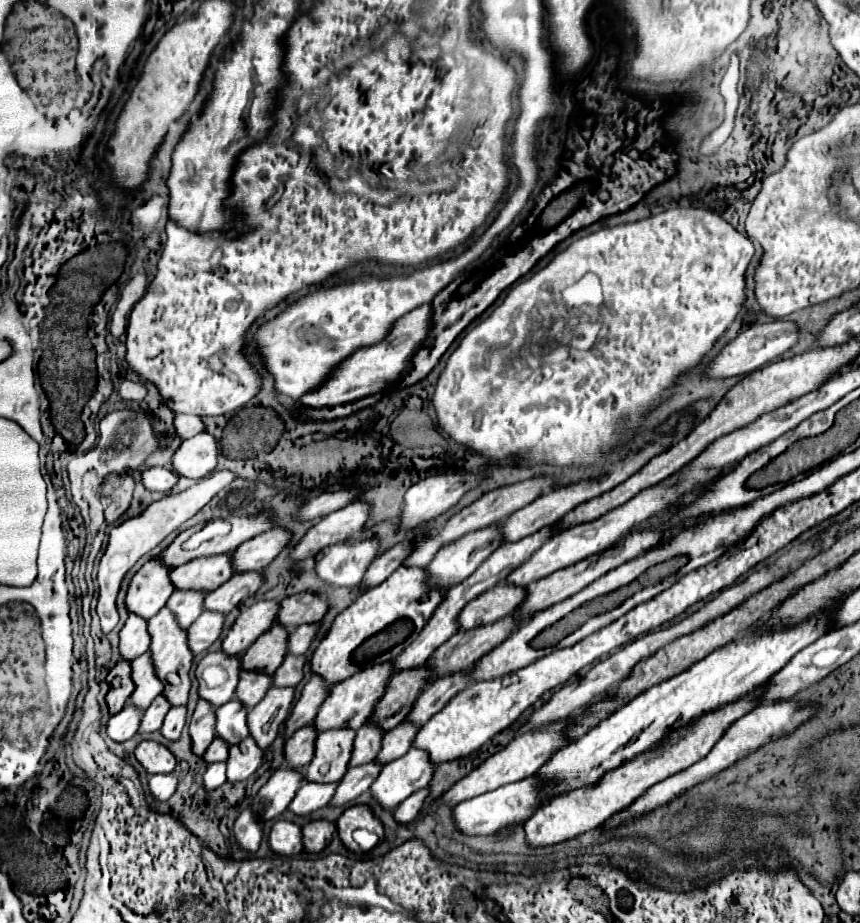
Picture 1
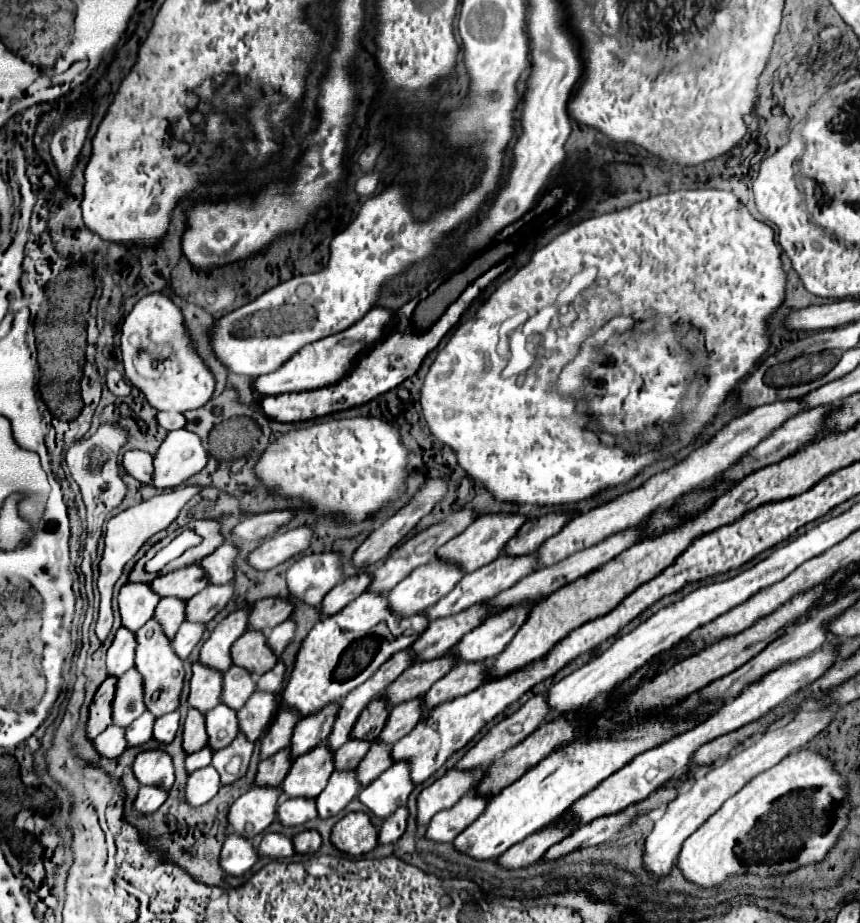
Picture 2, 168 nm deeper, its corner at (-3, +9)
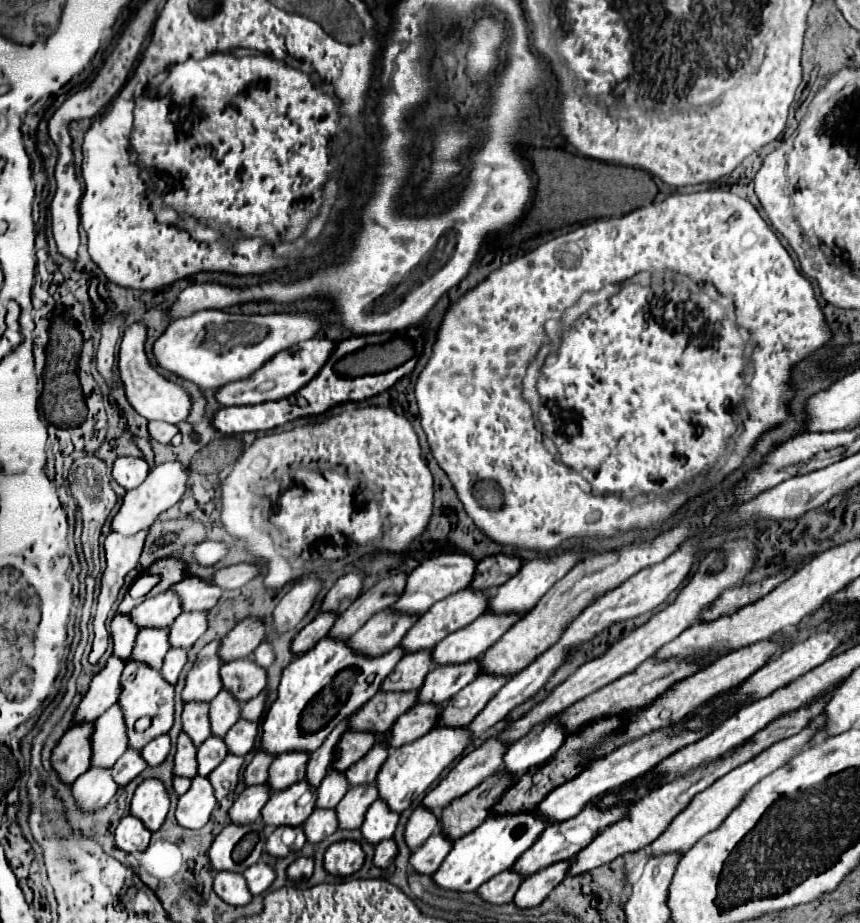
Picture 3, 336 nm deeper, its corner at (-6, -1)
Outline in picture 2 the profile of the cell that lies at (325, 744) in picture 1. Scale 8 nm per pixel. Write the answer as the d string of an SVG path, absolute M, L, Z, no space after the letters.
M323 744L311 750L311 754L303 754L303 758L291 762L281 784L281 794L287 798L317 798L333 772L331 756L331 750Z

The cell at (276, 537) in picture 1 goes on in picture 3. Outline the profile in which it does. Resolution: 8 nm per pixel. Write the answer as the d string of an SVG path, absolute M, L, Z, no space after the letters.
M198 576L184 578L182 582L174 584L172 590L180 596L184 612L210 610L214 608L214 604L218 604L222 596L222 588L212 586L210 578L198 578Z

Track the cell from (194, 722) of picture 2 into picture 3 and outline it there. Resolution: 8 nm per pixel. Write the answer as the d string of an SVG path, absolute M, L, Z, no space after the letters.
M182 732L178 736L178 750L176 750L176 758L174 758L174 774L194 778L196 772L198 772L198 762L196 762L194 742L190 740L190 736L186 736L186 732Z

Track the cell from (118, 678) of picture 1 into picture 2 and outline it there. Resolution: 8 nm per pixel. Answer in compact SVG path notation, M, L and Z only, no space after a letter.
M107 678L95 692L95 698L89 706L89 720L85 734L89 740L97 738L111 724L111 694L115 692L115 678Z

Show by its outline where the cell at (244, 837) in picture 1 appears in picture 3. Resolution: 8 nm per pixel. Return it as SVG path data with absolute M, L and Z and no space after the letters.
M216 872L214 892L228 904L248 904L252 898L246 888L246 878L236 872Z

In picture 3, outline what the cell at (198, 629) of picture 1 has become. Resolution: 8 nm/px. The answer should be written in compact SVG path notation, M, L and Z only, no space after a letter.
M170 648L170 652L166 654L164 666L160 672L170 684L176 684L182 668L186 666L186 656L188 656L188 650L182 650L182 648Z

